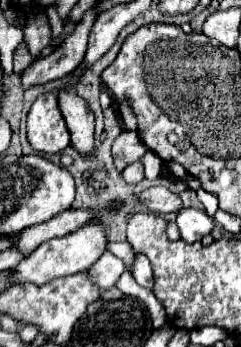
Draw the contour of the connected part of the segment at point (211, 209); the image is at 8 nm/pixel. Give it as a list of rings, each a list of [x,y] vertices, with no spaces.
[[[199,188],[199,190],[197,190],[197,198],[199,198],[199,202],[205,206],[205,212],[209,212],[209,216],[213,216],[213,214],[217,212],[217,208],[219,208],[219,206],[217,206],[219,200],[217,200],[215,194],[211,194],[211,192]]]

